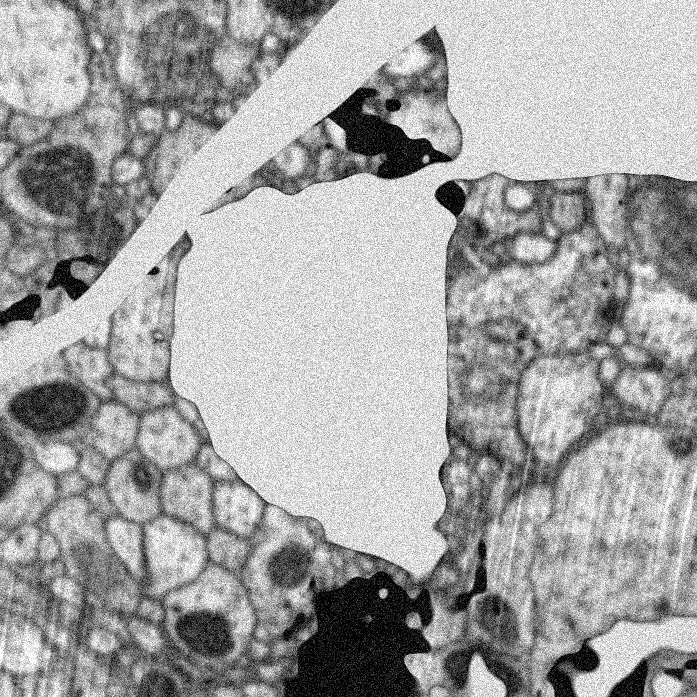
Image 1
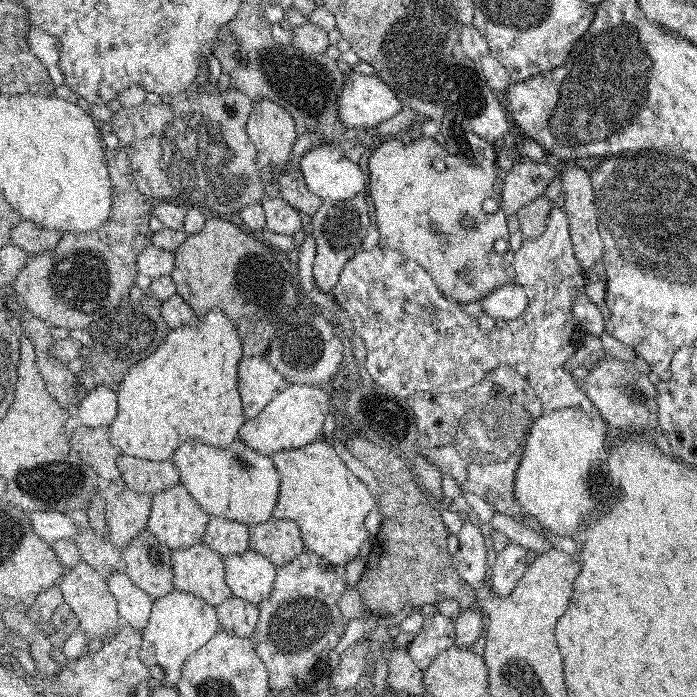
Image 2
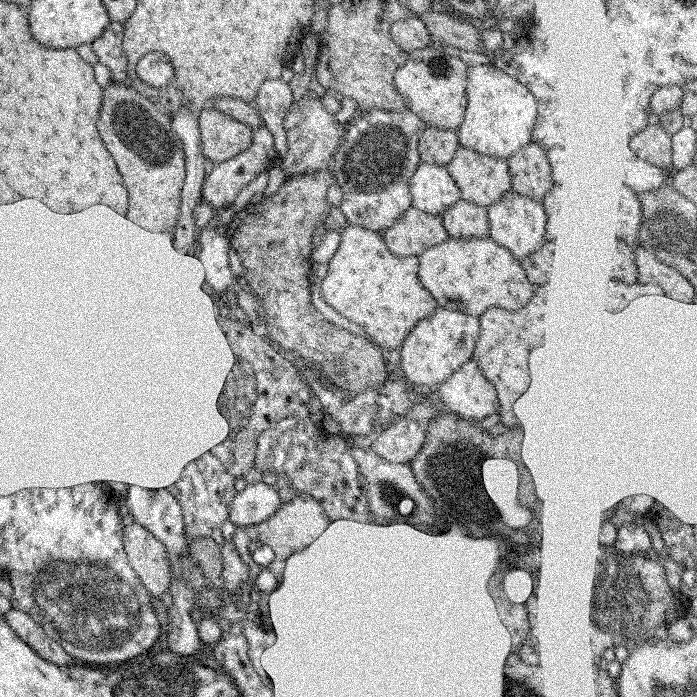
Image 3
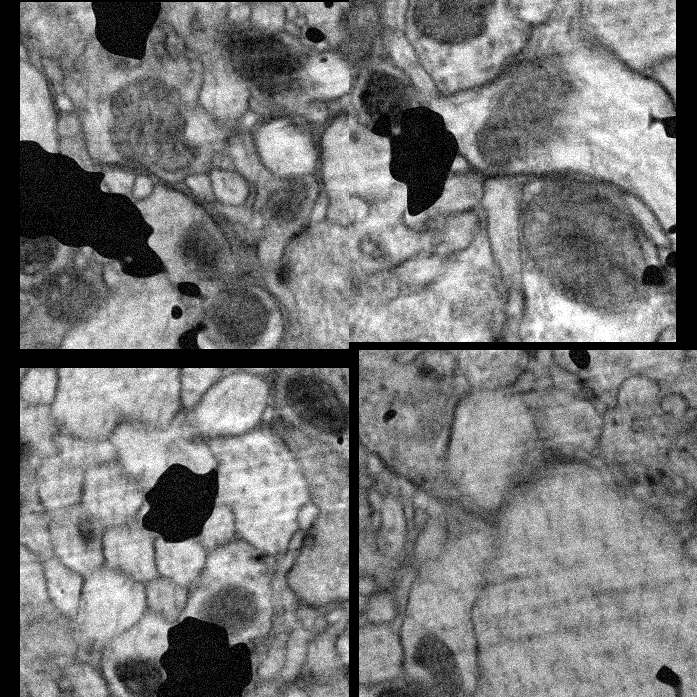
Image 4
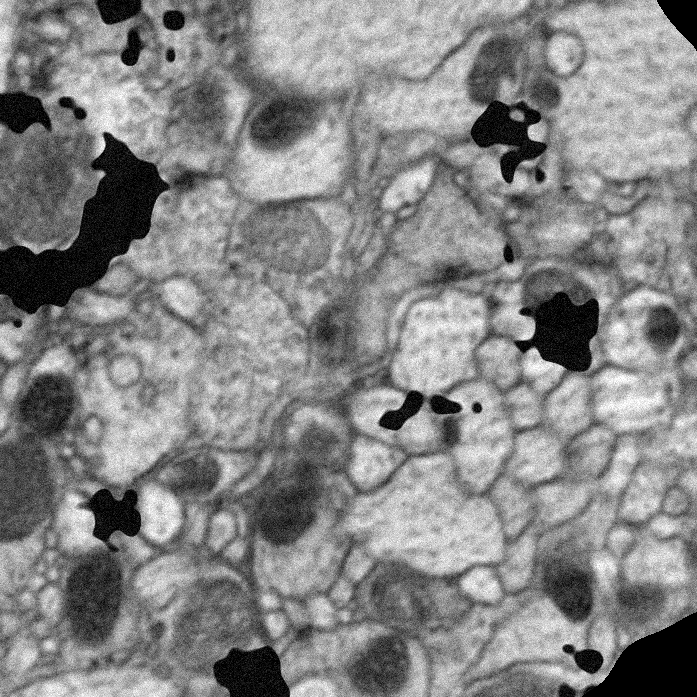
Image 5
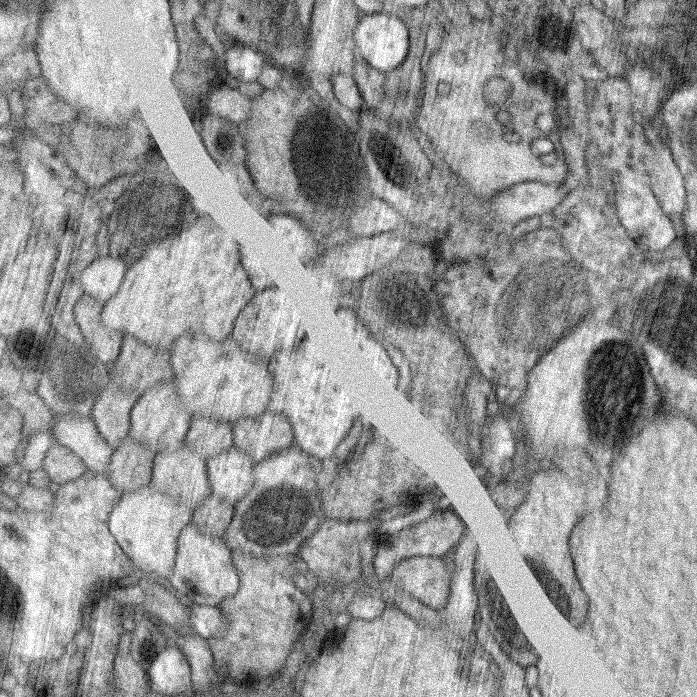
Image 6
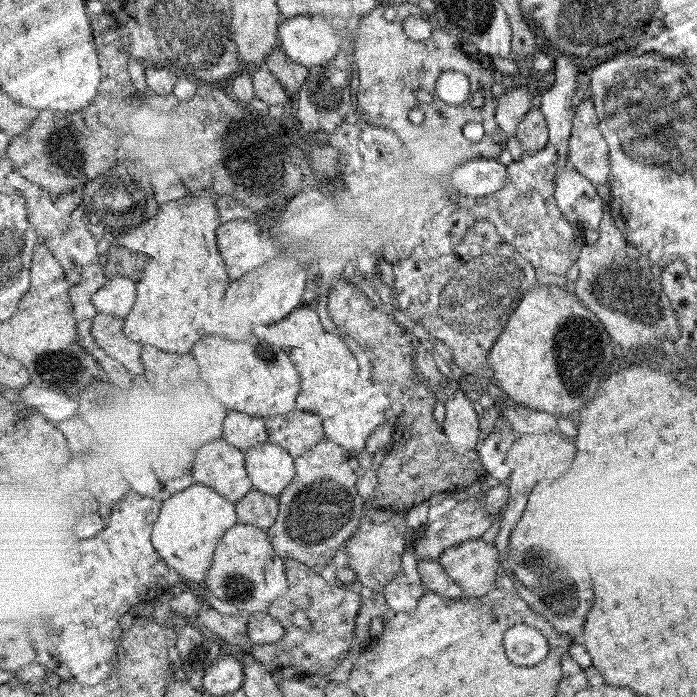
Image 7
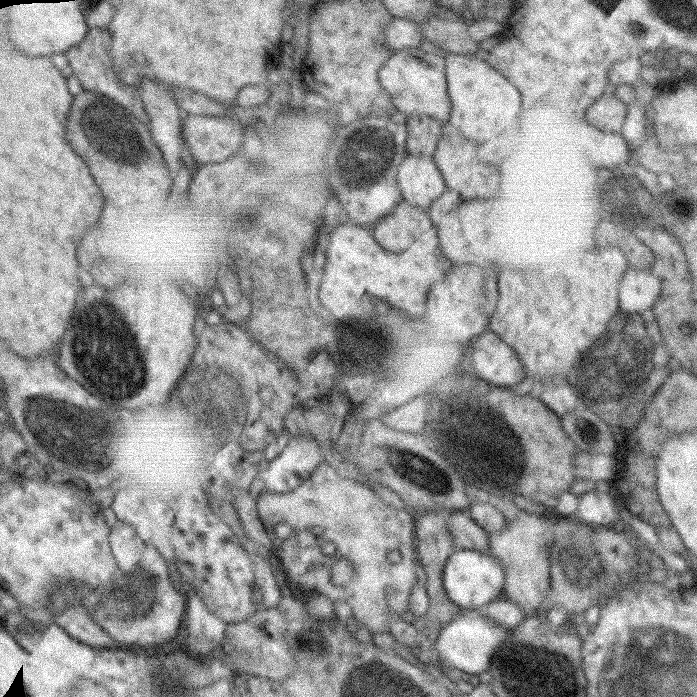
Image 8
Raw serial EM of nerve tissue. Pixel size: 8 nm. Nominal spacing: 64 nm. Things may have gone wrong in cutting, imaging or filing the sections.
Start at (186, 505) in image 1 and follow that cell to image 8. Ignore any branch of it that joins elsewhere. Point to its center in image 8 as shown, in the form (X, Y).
(463, 165)

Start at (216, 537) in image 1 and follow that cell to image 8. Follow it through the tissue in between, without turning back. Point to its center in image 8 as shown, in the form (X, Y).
(421, 132)

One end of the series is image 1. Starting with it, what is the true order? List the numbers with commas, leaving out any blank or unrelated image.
1, 4, 2, 5, 7, 3, 6, 8

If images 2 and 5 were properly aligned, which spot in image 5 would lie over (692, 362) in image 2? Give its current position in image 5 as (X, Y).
(149, 70)

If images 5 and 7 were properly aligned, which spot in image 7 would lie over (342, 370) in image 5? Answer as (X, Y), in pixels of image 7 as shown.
(338, 272)

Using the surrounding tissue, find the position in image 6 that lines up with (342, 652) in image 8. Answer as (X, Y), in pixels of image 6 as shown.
(523, 15)

